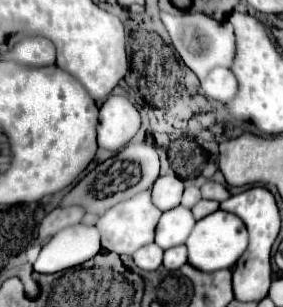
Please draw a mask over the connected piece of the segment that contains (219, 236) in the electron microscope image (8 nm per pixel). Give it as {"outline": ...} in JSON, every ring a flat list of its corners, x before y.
{"outline":[[219,209,195,223,195,229,191,231,185,245,189,249,189,265,193,265,195,269,209,273,219,269,231,269,247,249,247,229,239,217]]}

